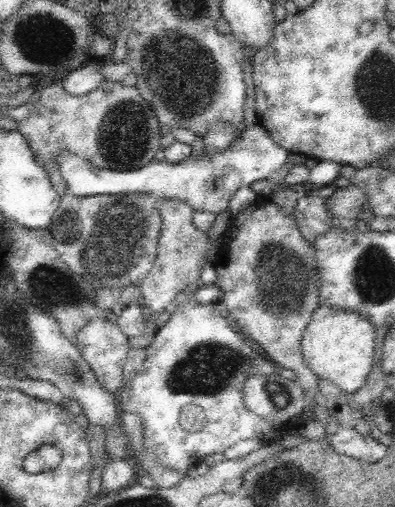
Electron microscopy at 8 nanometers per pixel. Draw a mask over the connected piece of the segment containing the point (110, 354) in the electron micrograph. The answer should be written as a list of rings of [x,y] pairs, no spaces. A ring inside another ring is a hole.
[[[98,318],[88,322],[74,338],[74,345],[80,349],[84,360],[92,367],[98,382],[110,393],[115,393],[124,384],[123,366],[125,365],[126,354],[130,350],[128,337],[120,331],[118,324],[108,322],[107,318]]]

